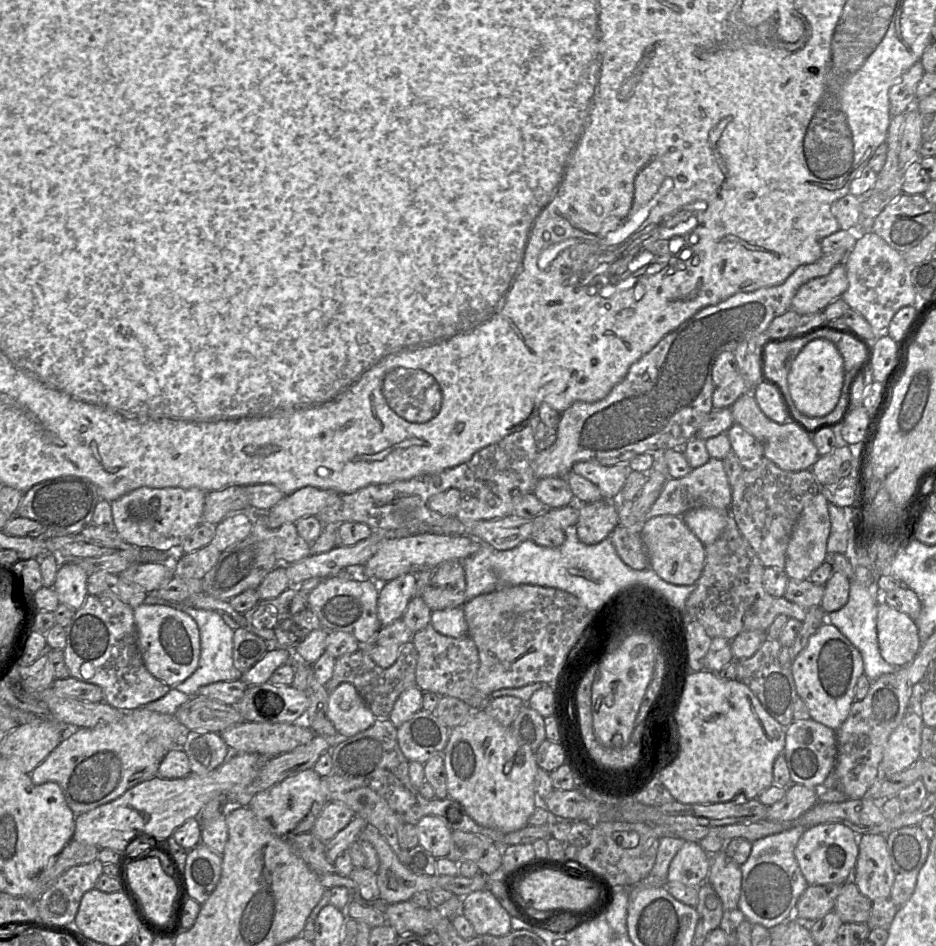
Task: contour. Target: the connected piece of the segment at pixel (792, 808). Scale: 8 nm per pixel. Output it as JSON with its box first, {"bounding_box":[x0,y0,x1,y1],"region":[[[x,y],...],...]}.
{"bounding_box":[767,784,819,821],"region":[[[801,784],[787,787],[784,797],[767,808],[771,821],[788,821],[798,818],[818,802],[819,790]]]}

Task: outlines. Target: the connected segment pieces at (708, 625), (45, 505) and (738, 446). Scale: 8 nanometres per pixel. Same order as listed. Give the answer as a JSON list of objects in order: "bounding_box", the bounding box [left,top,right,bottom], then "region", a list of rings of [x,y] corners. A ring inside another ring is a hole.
[{"bounding_box":[686,514,809,639],"region":[[[730,514],[729,523],[711,544],[705,545],[705,565],[697,588],[686,600],[686,610],[713,639],[734,639],[742,631],[767,631],[776,616],[784,614],[801,622],[809,608],[768,594],[762,584],[764,566]]]},{"bounding_box":[15,477,99,539],"region":[[[60,477],[40,482],[23,493],[15,515],[47,526],[47,531],[37,537],[49,539],[80,533],[92,523],[94,509],[99,501],[96,486],[91,482],[76,477]]]},{"bounding_box":[727,423,764,470],"region":[[[733,423],[727,430],[732,451],[746,470],[757,468],[764,457],[760,442],[741,425]]]}]

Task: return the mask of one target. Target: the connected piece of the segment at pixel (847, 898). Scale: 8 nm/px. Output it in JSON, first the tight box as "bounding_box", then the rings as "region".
{"bounding_box":[834,880,872,923],"region":[[[849,880],[842,885],[834,910],[843,923],[866,923],[870,917],[872,901],[864,896],[857,885]]]}

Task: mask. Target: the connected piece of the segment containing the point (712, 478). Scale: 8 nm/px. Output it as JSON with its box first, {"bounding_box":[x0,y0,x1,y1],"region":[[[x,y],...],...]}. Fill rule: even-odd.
{"bounding_box":[646,457,732,521],"region":[[[710,457],[700,467],[692,469],[681,478],[668,478],[659,497],[646,513],[646,521],[655,516],[682,516],[690,509],[711,507],[719,510],[729,510],[732,499],[732,486],[728,481],[723,460]]]}

